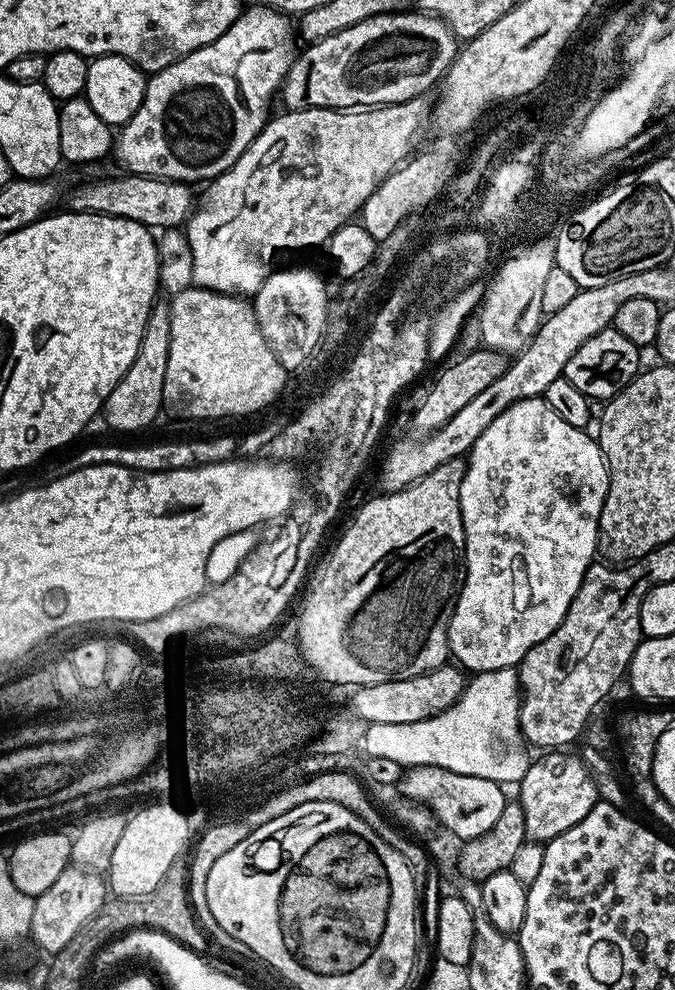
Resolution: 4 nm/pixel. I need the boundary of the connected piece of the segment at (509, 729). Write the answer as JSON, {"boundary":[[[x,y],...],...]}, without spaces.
{"boundary":[[[516,668],[479,672],[466,683],[463,694],[442,714],[410,723],[368,725],[362,750],[370,758],[396,762],[403,768],[422,765],[486,778],[501,786],[518,784],[529,769],[530,746],[520,728],[520,686]]]}

